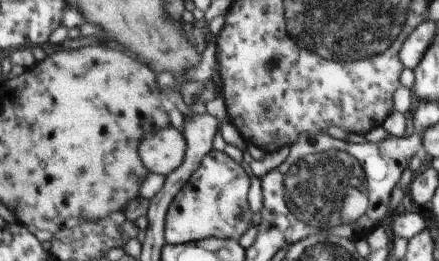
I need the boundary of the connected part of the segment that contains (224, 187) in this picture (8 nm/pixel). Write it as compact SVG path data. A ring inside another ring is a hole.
M210 149L200 161L198 168L192 172L188 180L181 186L181 190L170 201L163 220L163 237L166 243L182 245L183 242L203 240L208 237L217 239L232 239L238 241L240 236L250 226L250 208L246 202L248 194L248 176L246 172L224 152Z

